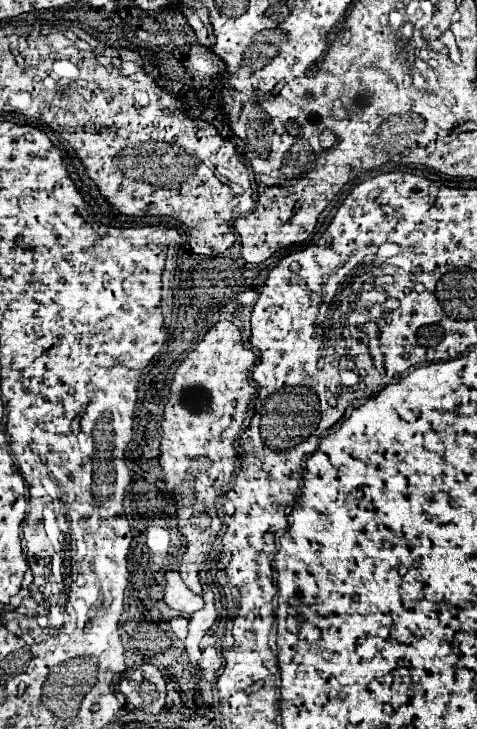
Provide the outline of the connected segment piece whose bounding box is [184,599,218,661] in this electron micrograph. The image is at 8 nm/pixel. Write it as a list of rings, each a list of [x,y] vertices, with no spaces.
[[[204,599],[205,605],[190,615],[190,625],[188,625],[188,637],[184,641],[186,645],[186,653],[190,657],[190,661],[198,661],[200,655],[202,655],[202,650],[198,647],[200,639],[204,637],[204,633],[209,631],[217,620],[218,614],[216,611],[215,603],[212,601],[206,601]]]

